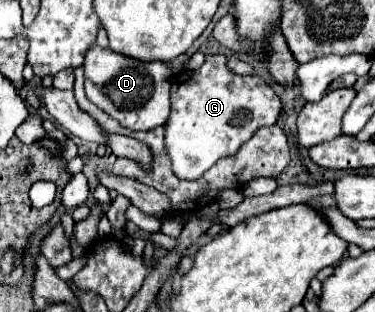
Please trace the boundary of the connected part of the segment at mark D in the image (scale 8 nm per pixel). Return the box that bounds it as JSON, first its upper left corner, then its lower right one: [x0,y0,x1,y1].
[83,43,173,131]

